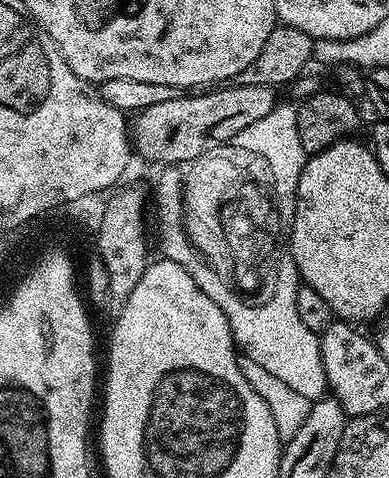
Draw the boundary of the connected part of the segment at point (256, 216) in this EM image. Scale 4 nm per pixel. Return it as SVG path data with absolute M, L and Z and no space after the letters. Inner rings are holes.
M291 103L288 104L278 104L267 117L263 117L254 125L247 125L247 129L243 129L243 133L236 135L230 143L221 144L223 149L235 149L233 153L239 155L241 161L243 161L243 151L247 153L245 157L251 159L251 165L249 165L249 161L235 165L237 173L223 171L225 193L219 199L217 221L219 221L219 227L223 231L223 237L225 237L229 253L231 253L231 267L233 267L231 279L223 281L219 277L217 267L213 265L209 255L203 253L203 249L197 243L171 241L175 237L181 237L181 229L185 233L189 233L189 237L193 239L189 225L187 225L187 183L189 183L187 161L168 164L162 170L165 172L162 173L161 180L157 183L157 215L161 218L160 254L164 258L183 265L183 269L187 269L187 273L191 273L195 285L199 285L199 289L203 289L203 293L207 293L207 297L211 297L211 301L215 301L215 305L219 305L219 309L223 309L233 334L234 344L240 354L251 357L251 361L263 365L263 369L267 369L272 375L279 377L279 381L283 381L290 389L295 389L295 393L303 393L303 397L307 397L310 401L316 401L322 398L327 391L323 357L321 356L321 341L320 338L315 337L315 333L311 329L307 329L307 325L303 325L303 320L295 309L295 293L299 286L299 276L293 255L289 251L289 236L293 230L293 214L297 208L297 186L308 155L303 149L303 145L300 144L297 107ZM253 159L259 167L259 173L253 173Z

